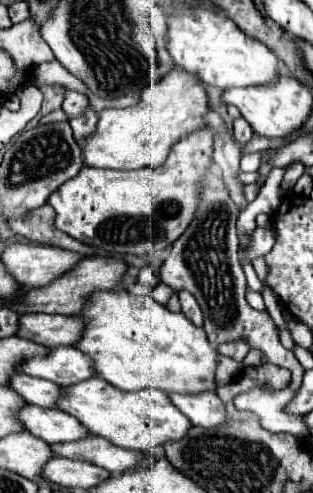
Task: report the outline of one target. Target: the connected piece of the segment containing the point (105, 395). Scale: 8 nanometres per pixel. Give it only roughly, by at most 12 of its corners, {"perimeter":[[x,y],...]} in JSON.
{"perimeter":[[100,376],[62,386],[56,408],[134,452],[192,426],[156,388]]}

